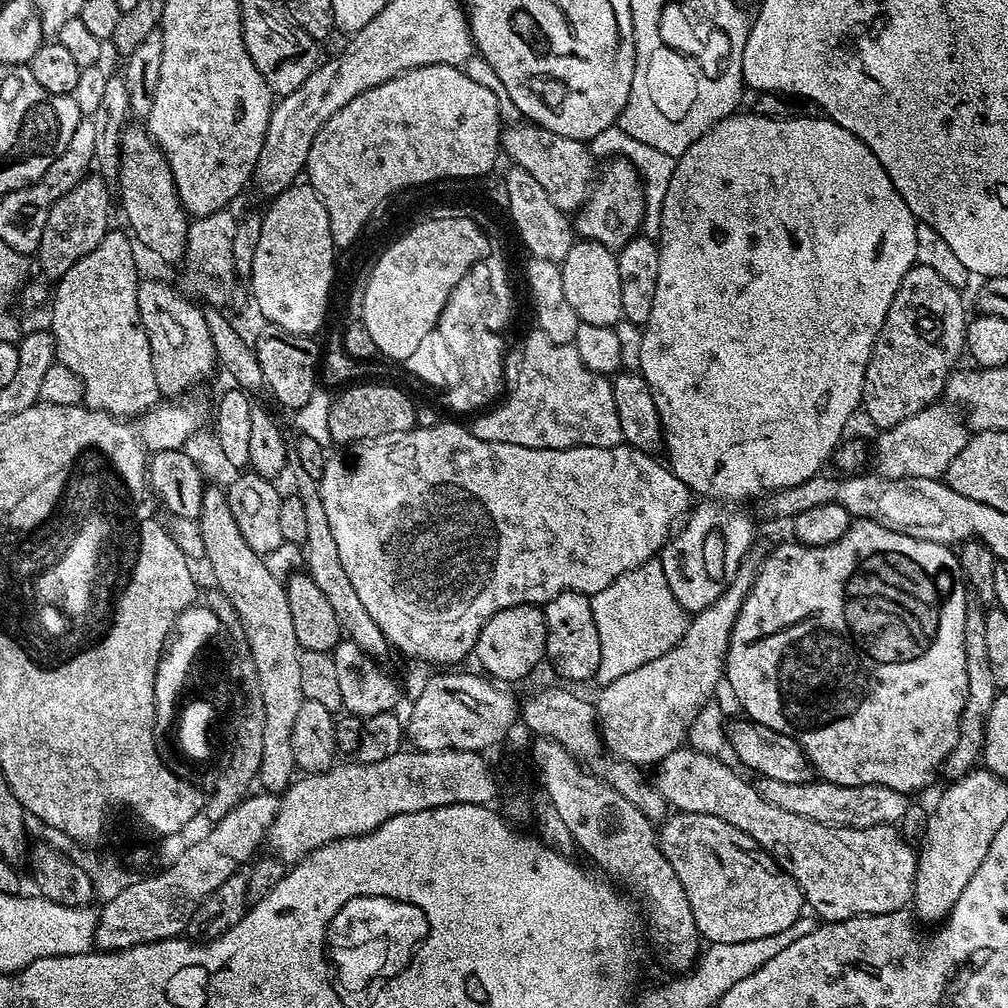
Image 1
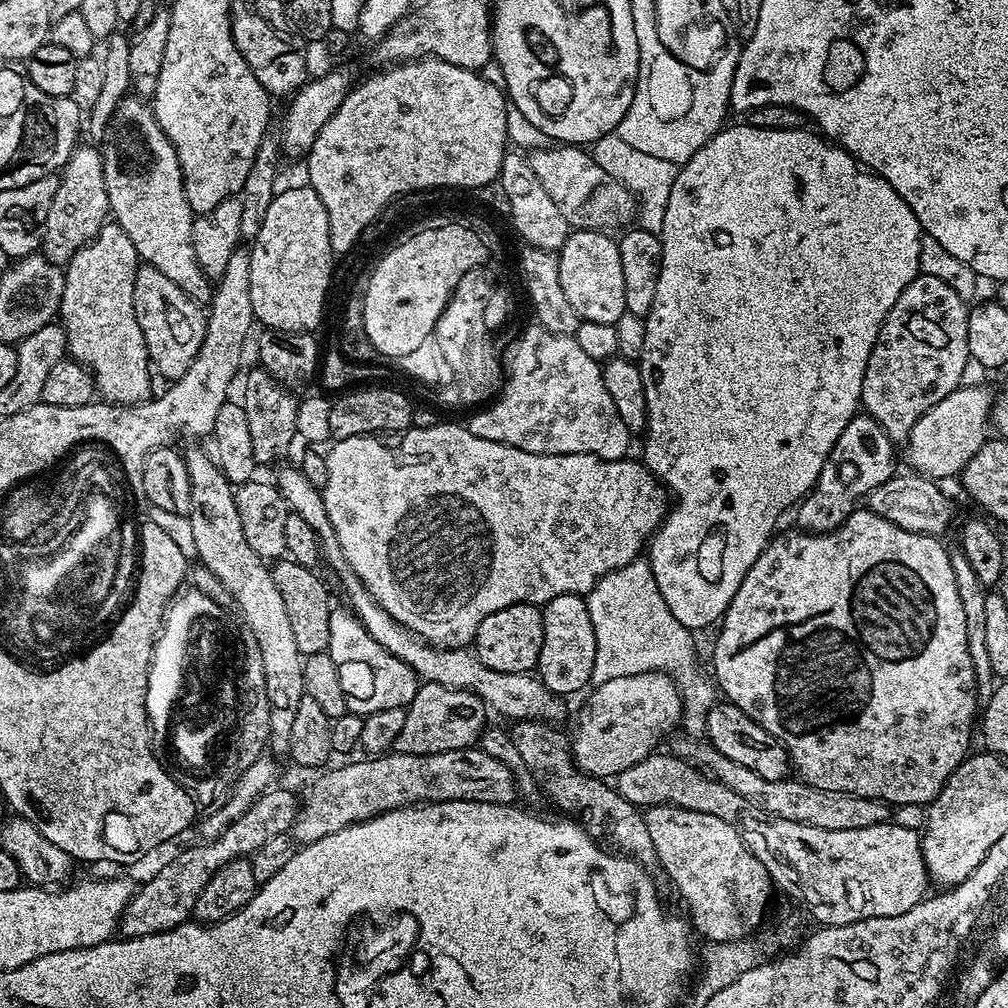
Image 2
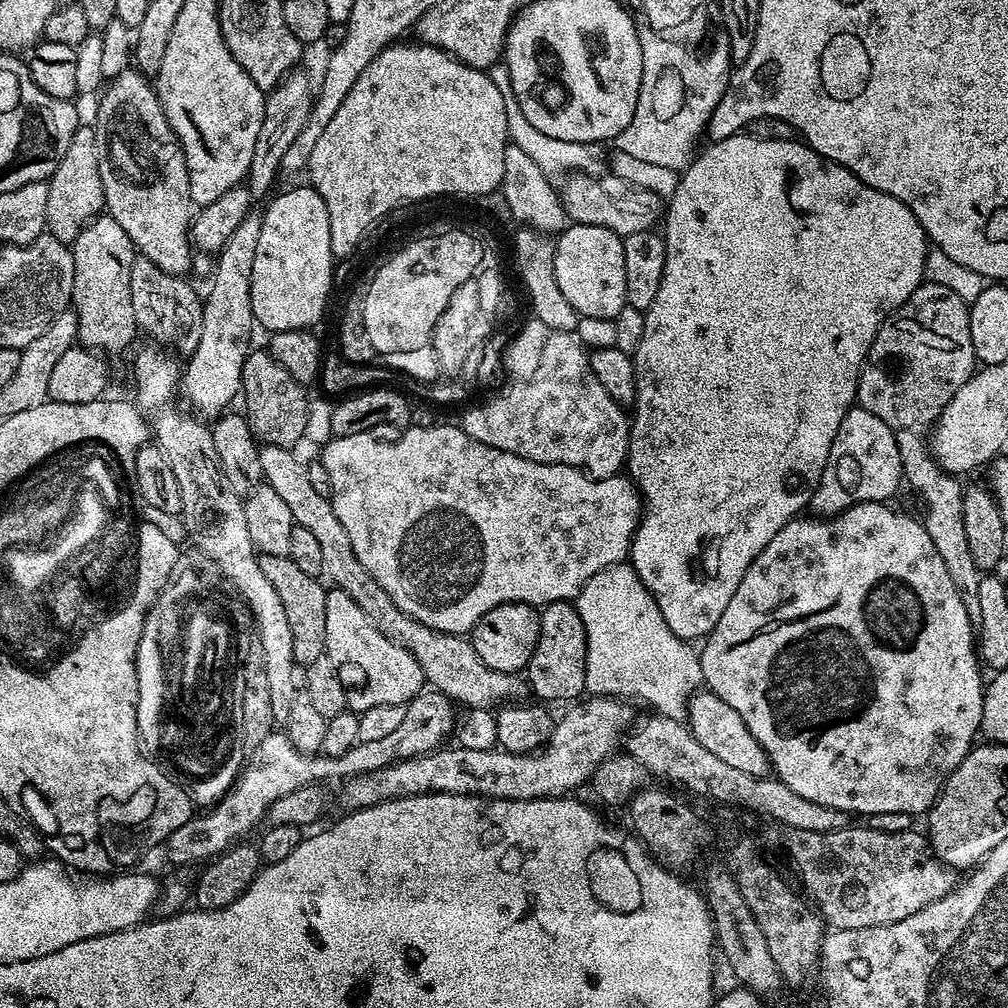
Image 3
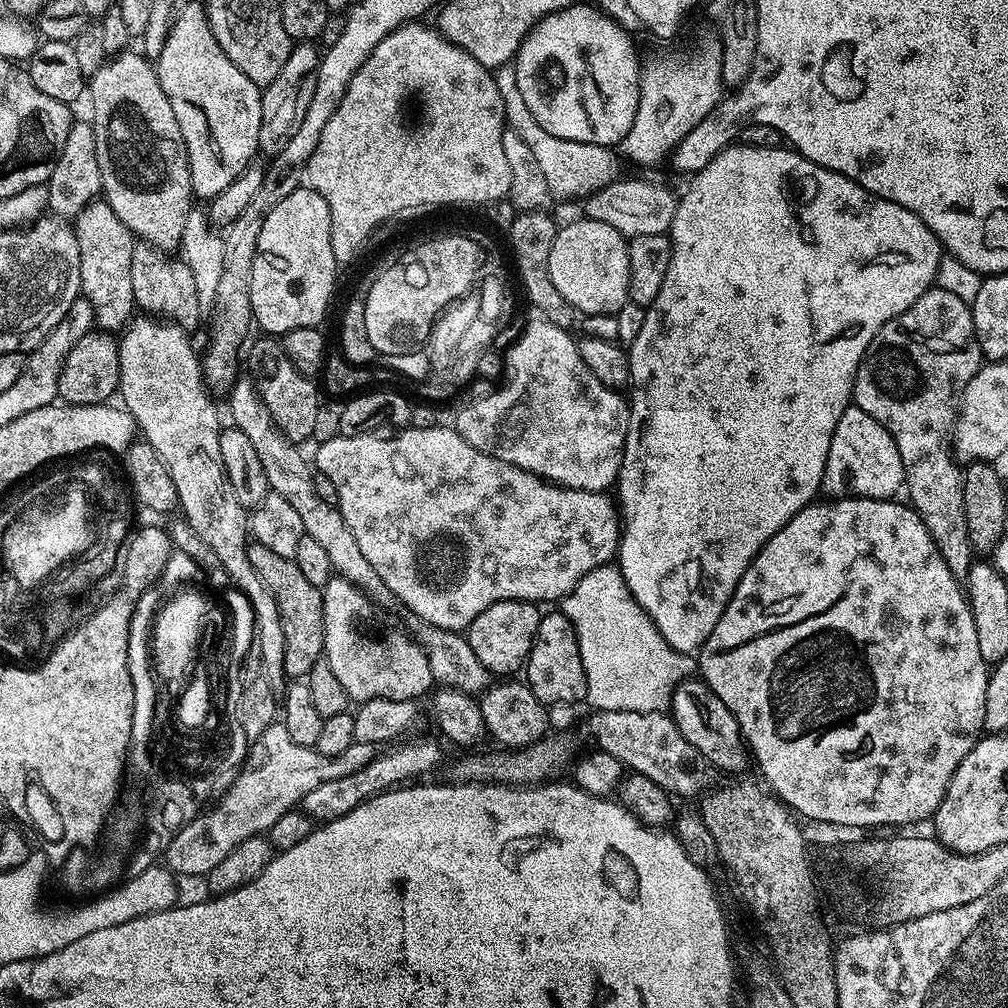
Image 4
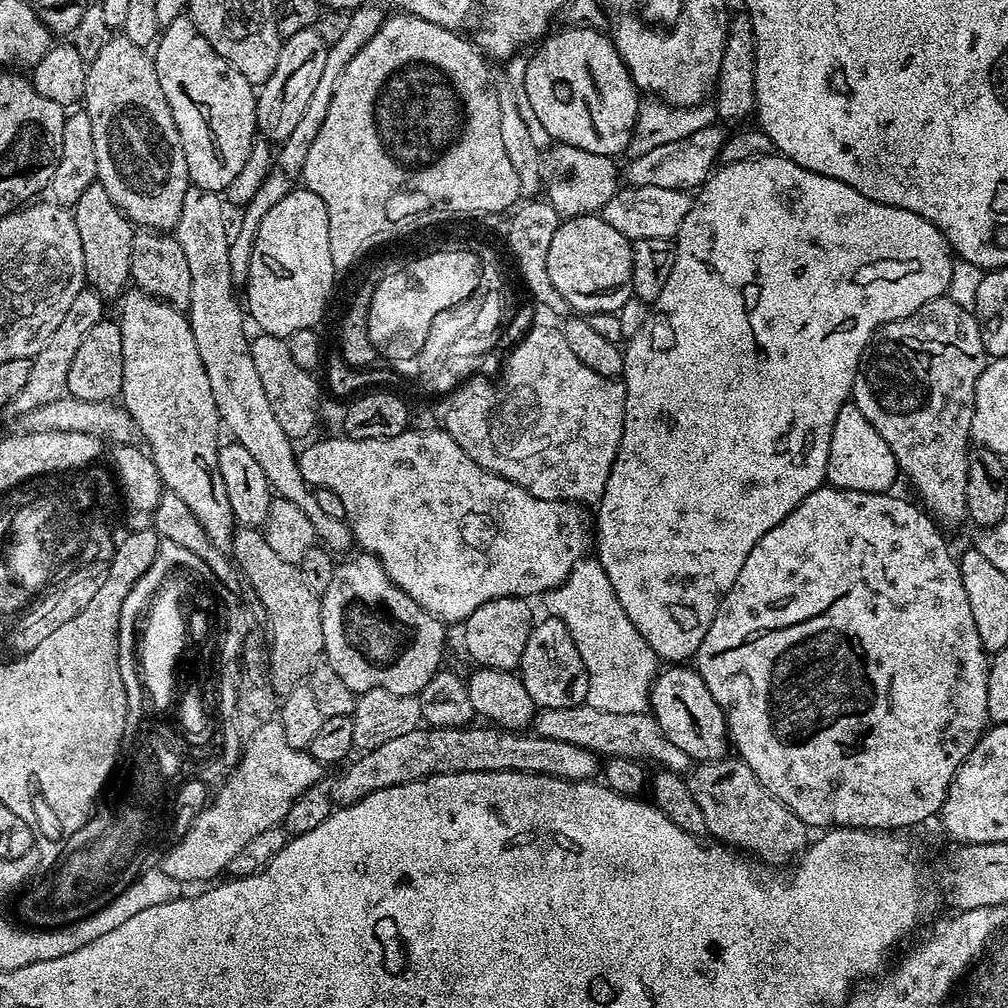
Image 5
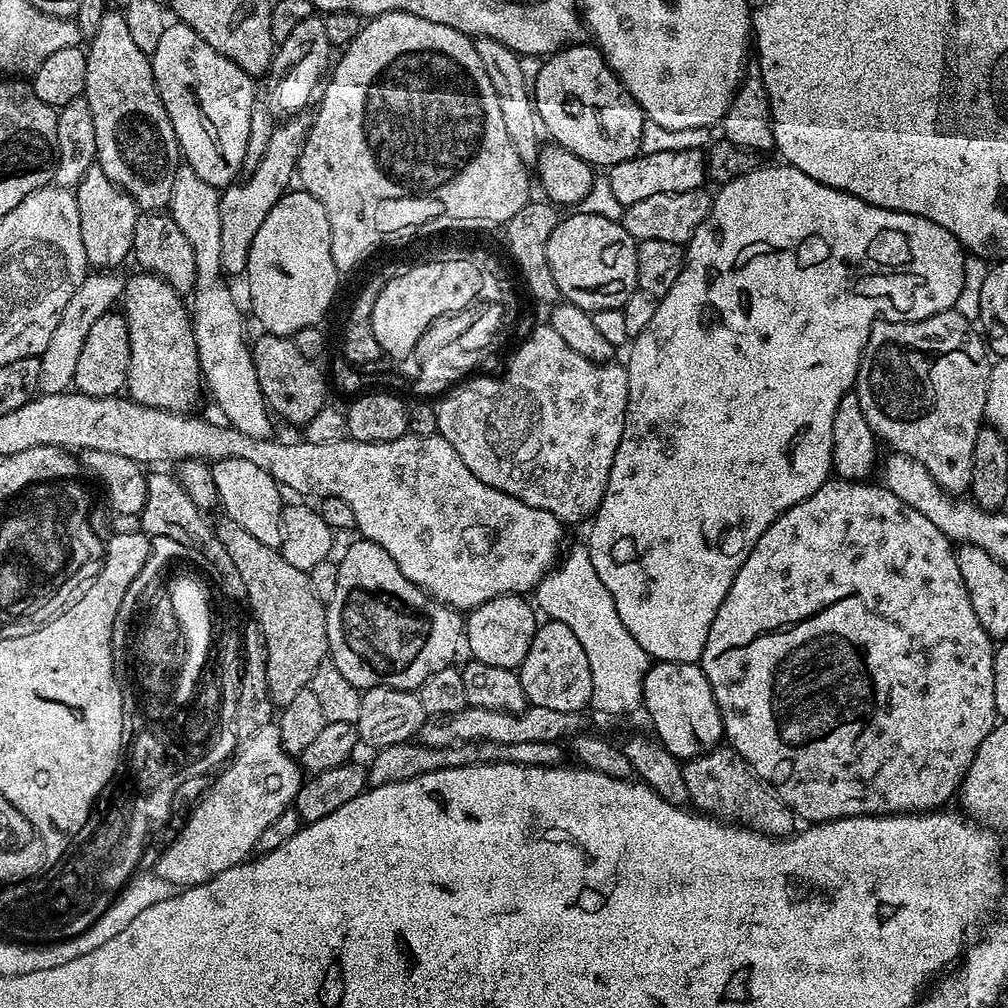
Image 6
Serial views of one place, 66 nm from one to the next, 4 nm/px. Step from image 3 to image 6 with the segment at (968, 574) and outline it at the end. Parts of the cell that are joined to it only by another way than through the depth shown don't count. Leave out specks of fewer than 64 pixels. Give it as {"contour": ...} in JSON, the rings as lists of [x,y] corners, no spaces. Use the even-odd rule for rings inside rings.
{"contour":[[[955,310],[950,312],[939,312],[925,320],[905,320],[902,324],[891,324],[885,320],[876,323],[870,330],[868,341],[864,347],[864,352],[860,355],[860,369],[856,375],[854,385],[854,395],[858,402],[862,402],[862,414],[866,414],[866,422],[871,426],[881,441],[889,444],[892,452],[900,452],[903,456],[909,456],[914,462],[920,462],[938,482],[938,486],[943,492],[953,494],[964,494],[972,486],[972,459],[974,458],[974,442],[978,442],[978,434],[985,423],[984,407],[986,406],[986,390],[988,389],[988,379],[992,373],[993,361],[986,347],[986,341],[974,324],[964,318]]]}

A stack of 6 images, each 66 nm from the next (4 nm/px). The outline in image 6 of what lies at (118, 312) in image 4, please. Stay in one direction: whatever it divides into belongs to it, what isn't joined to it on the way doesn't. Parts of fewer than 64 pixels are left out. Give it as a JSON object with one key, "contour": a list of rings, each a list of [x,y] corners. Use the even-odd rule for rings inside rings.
{"contour":[[[99,166],[86,170],[82,182],[75,189],[78,202],[78,222],[82,230],[82,246],[86,246],[86,258],[96,270],[116,270],[124,259],[129,259],[134,242],[134,226],[138,207],[130,194],[106,176]]]}

